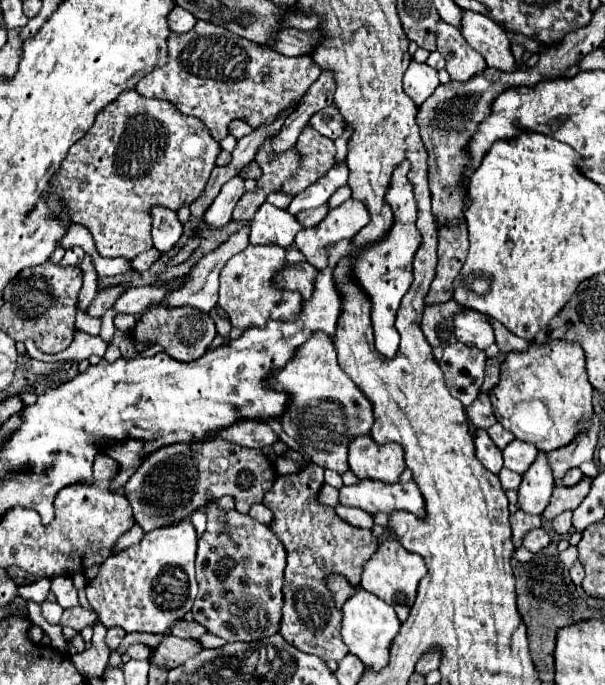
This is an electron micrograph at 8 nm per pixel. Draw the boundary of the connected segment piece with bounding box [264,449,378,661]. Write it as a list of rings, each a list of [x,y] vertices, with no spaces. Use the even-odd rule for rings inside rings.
[[[288,449],[286,457],[294,459],[296,463],[304,463],[306,469],[296,475],[278,477],[274,487],[264,497],[264,505],[274,513],[270,527],[282,539],[288,553],[280,635],[304,653],[316,655],[324,661],[340,661],[344,655],[348,655],[340,635],[342,611],[338,611],[334,605],[334,597],[326,587],[326,577],[342,575],[352,587],[356,587],[360,583],[366,559],[370,559],[370,553],[374,553],[378,547],[378,539],[370,529],[348,525],[334,513],[332,507],[318,503],[318,491],[324,485],[322,467],[306,463],[292,449]]]

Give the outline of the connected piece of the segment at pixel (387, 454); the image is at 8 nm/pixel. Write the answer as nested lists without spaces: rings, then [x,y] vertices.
[[[358,435],[348,447],[348,465],[358,479],[398,483],[406,469],[404,451],[398,443],[376,443],[372,435]]]

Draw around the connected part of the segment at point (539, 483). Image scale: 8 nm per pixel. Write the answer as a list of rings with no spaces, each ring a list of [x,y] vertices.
[[[540,453],[536,463],[524,473],[518,489],[518,507],[530,515],[540,515],[554,491],[550,467],[546,467],[546,453]]]

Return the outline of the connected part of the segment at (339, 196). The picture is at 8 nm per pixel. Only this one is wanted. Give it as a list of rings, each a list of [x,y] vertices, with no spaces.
[[[346,185],[340,187],[329,199],[327,203],[328,209],[330,210],[336,208],[338,205],[351,198],[351,194],[352,192],[349,186]]]

